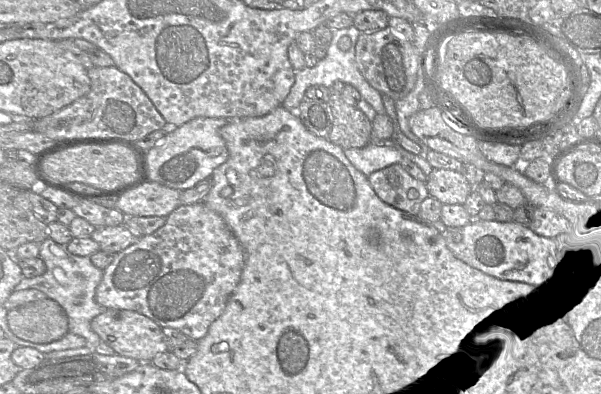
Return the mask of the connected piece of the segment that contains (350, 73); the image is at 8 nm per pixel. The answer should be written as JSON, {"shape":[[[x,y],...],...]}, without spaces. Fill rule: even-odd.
{"shape":[[[354,26],[343,29],[331,29],[333,32],[333,39],[328,47],[327,55],[324,59],[318,60],[314,67],[304,67],[300,70],[295,70],[295,82],[291,87],[288,96],[282,103],[282,106],[290,112],[296,112],[298,115],[298,107],[302,100],[305,98],[305,91],[307,88],[314,85],[321,85],[330,88],[336,81],[342,81],[345,84],[355,87],[362,98],[367,101],[377,114],[385,113],[385,107],[382,101],[382,94],[373,88],[360,73],[356,63],[356,44],[361,32]],[[347,36],[351,39],[351,47],[347,51],[342,51],[339,46],[339,40]]]}

